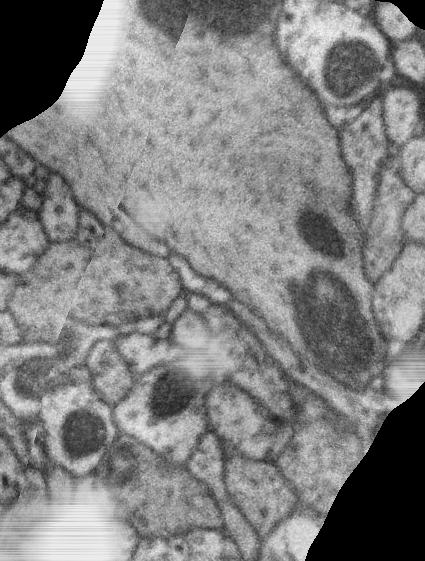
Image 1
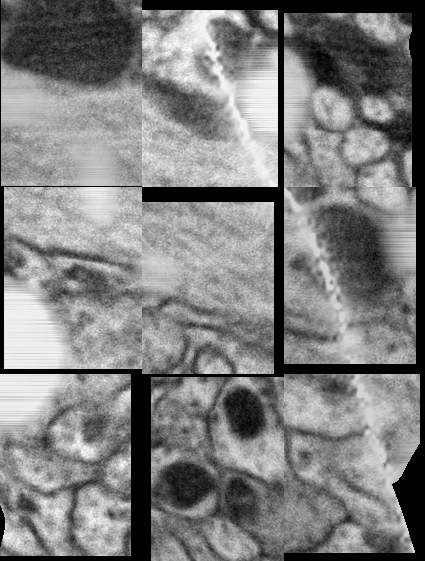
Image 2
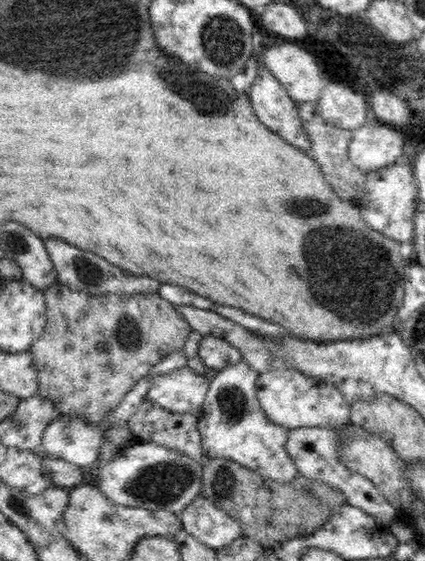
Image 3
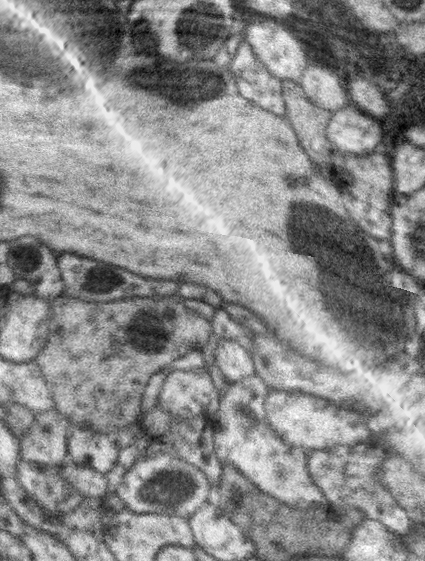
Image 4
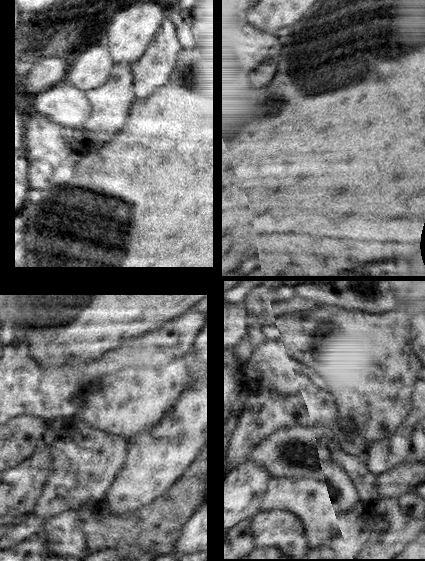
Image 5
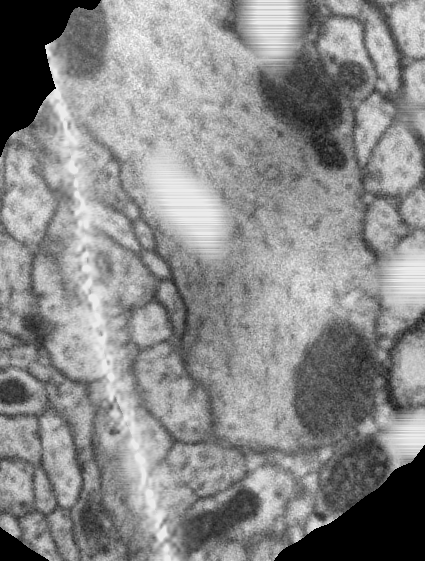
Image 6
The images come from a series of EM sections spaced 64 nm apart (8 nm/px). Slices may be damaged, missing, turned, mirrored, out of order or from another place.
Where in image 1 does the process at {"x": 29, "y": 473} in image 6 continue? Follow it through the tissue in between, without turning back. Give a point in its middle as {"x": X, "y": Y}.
{"x": 30, "y": 502}

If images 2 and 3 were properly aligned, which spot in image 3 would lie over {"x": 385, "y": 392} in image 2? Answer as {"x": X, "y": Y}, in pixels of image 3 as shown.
{"x": 380, "y": 397}

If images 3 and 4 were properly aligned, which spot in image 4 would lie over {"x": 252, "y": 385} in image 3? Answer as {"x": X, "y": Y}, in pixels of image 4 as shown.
{"x": 268, "y": 402}

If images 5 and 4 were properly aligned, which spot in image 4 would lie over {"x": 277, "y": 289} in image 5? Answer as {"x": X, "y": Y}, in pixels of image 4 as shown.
{"x": 188, "y": 287}

